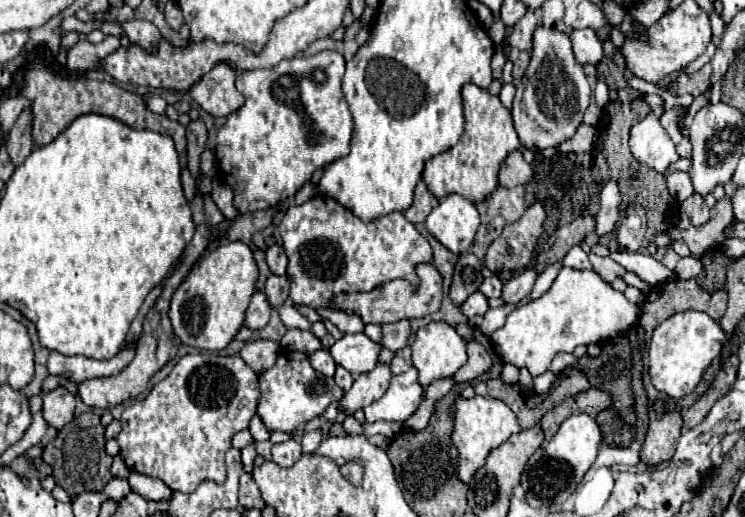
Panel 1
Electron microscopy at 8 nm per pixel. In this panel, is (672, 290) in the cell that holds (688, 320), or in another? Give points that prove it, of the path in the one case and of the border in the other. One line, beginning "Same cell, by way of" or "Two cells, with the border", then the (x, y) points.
Two cells, with the border (652, 337), (655, 329), (663, 321), (672, 317), (675, 313), (683, 311), (702, 311), (703, 313), (708, 313), (715, 321), (719, 322)

